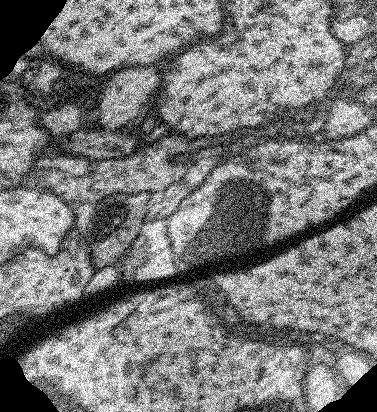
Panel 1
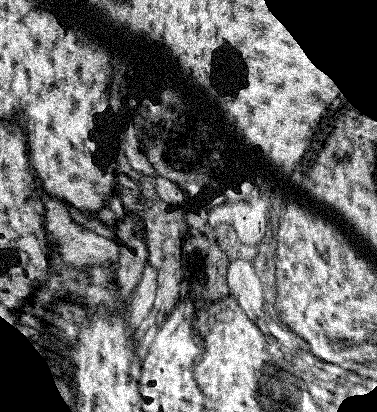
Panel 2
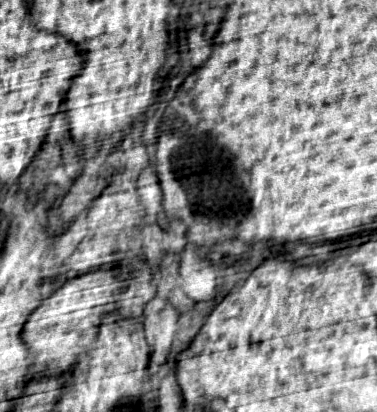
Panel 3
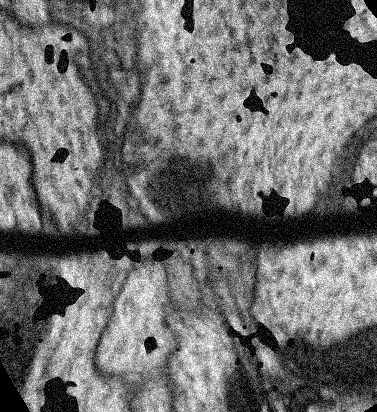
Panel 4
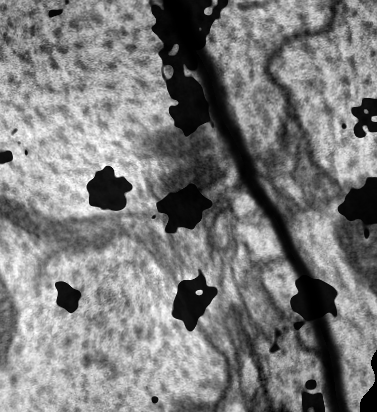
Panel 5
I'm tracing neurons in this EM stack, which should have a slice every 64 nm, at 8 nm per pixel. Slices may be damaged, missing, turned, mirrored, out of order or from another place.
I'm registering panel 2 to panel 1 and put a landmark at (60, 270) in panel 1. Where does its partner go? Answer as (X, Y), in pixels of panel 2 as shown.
(217, 334)

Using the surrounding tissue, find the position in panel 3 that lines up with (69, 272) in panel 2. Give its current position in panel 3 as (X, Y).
(27, 190)

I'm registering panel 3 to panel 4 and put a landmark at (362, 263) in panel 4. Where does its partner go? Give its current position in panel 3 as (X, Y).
(289, 363)

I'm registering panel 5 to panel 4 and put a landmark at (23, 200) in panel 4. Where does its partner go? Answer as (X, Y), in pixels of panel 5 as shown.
(306, 98)

